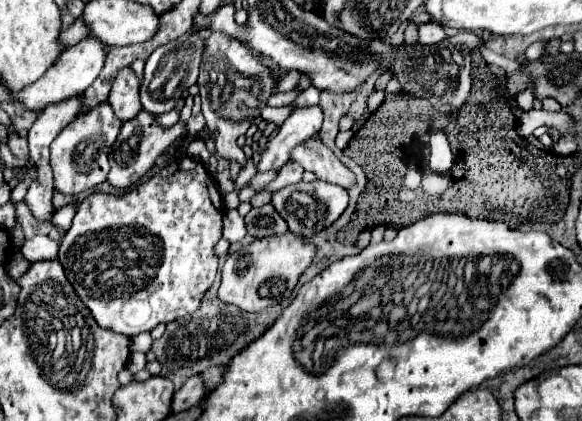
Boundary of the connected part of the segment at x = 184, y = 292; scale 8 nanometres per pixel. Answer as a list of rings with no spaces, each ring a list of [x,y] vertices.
[[[182,157],[122,197],[108,193],[86,197],[74,215],[72,227],[60,241],[58,261],[96,323],[132,339],[138,333],[152,331],[160,323],[176,321],[198,309],[218,271],[214,245],[222,237],[224,213],[222,195],[204,165]]]

